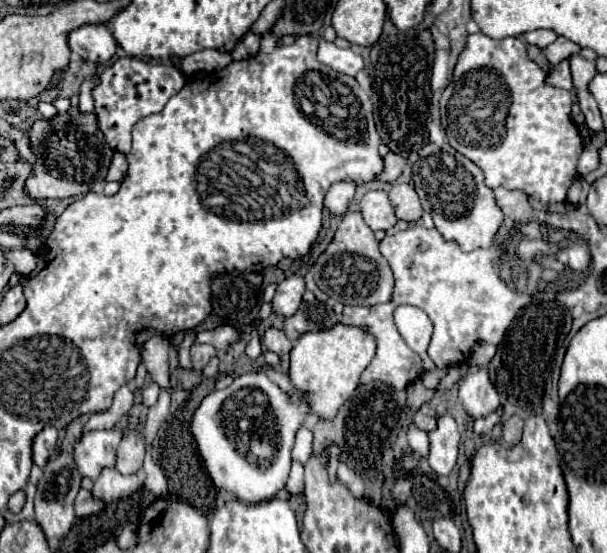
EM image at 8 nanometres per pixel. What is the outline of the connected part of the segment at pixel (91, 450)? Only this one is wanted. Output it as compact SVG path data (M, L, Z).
M95 430L95 432L89 432L85 436L81 436L77 442L75 442L75 462L79 464L79 472L81 476L87 476L91 480L95 480L103 468L107 466L115 466L115 450L119 446L119 440L121 440L121 432L119 430Z

